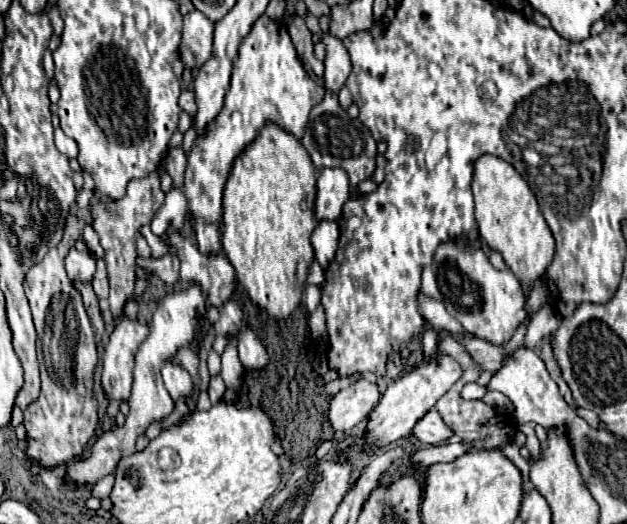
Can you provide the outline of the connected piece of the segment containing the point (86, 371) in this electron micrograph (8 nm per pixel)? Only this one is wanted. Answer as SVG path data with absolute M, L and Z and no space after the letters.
M87 336L81 338L77 346L77 382L81 382L81 392L75 392L75 394L65 392L65 388L61 388L59 384L53 384L53 380L49 378L43 366L41 342L37 346L37 354L39 354L39 368L41 368L41 394L23 412L25 414L23 426L27 428L27 442L29 442L27 456L39 462L41 466L53 468L57 464L67 464L79 458L89 446L89 442L95 438L95 430L99 424L97 400L93 398L93 372L97 364L97 348L93 338L87 338Z

